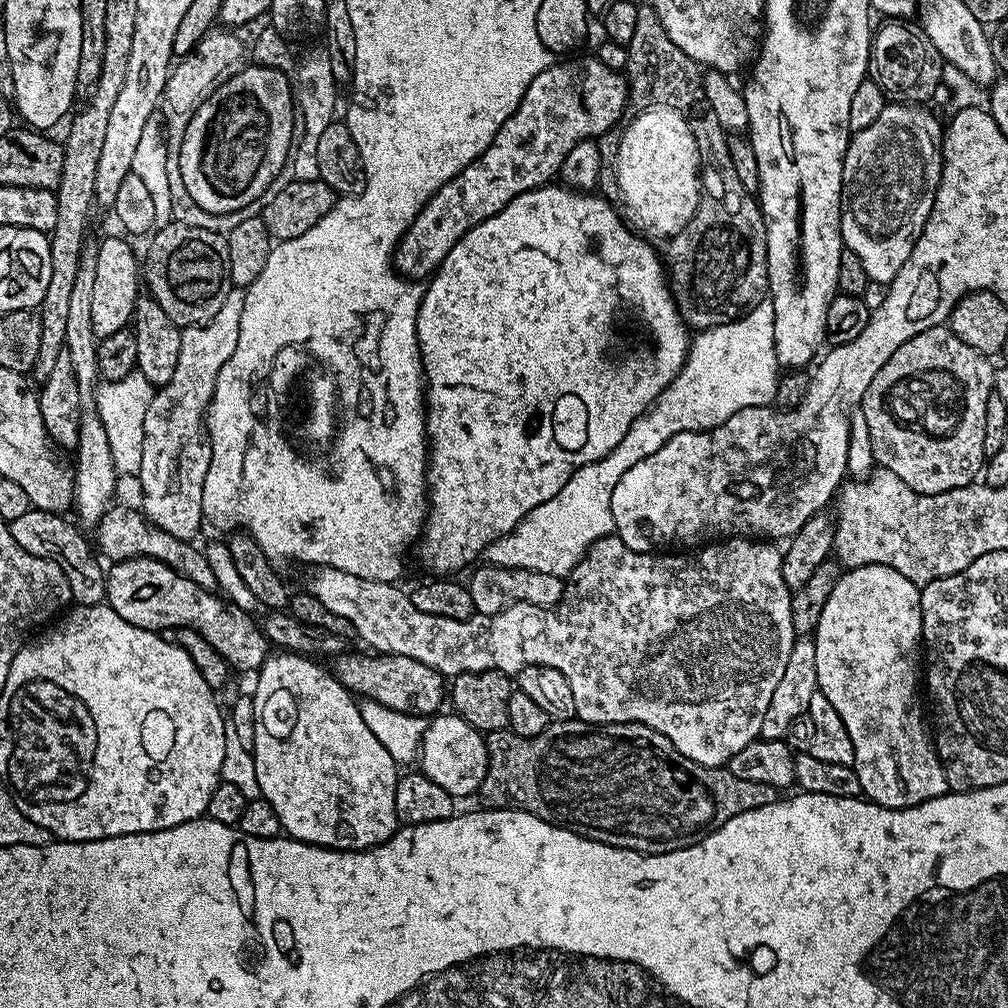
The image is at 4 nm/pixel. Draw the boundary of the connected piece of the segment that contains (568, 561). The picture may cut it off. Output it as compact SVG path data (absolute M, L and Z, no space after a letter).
M765 298L756 304L749 312L744 313L738 320L733 320L730 324L720 324L716 328L705 328L699 333L700 337L691 341L688 349L688 357L684 359L684 369L674 378L674 382L665 388L664 393L656 399L656 403L648 409L647 412L636 419L634 426L630 426L630 430L626 434L626 438L622 438L622 442L618 442L618 446L606 458L602 458L593 464L584 464L577 468L574 475L566 482L566 486L562 486L562 490L558 490L558 494L554 494L554 498L550 498L546 502L542 502L542 506L538 506L534 510L530 510L530 514L526 514L526 518L522 518L522 522L518 522L518 526L512 532L507 532L504 539L492 544L488 547L486 553L487 563L497 564L503 568L521 568L522 570L538 570L542 574L554 574L561 578L567 577L568 573L574 570L574 566L588 553L588 547L594 542L598 542L603 536L613 535L614 518L610 514L610 494L614 494L614 486L618 486L618 478L622 478L622 474L626 474L626 470L630 470L630 466L635 466L637 462L642 462L642 458L650 458L650 454L654 454L654 450L662 450L662 446L666 442L670 442L670 438L674 438L674 434L679 432L707 432L708 429L718 426L722 422L726 422L726 418L730 418L734 414L738 414L738 410L743 408L762 408L773 403L776 394L776 386L778 381L778 365L776 363L776 351L774 350L774 306L771 299Z

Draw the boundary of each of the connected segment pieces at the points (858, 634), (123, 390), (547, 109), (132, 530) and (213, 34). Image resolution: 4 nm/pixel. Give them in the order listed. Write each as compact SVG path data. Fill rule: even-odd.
M871 564L861 568L849 568L841 575L838 586L834 586L830 593L830 599L826 601L826 607L822 609L822 618L818 618L818 626L814 633L818 658L818 682L817 689L830 698L830 706L838 710L838 718L846 726L846 734L850 734L850 742L854 742L854 767L858 774L861 793L874 804L881 804L887 808L909 808L918 806L930 798L938 798L949 791L948 779L944 768L940 764L940 755L936 752L930 728L924 725L924 708L920 705L920 692L922 696L922 610L920 609L920 588L910 578L898 574L890 566Z
M139 370L118 381L101 381L95 389L96 413L109 435L110 450L117 473L137 475L142 462L143 423L155 388Z
M595 55L580 56L577 60L570 60L574 58L564 58L559 62L553 62L548 65L546 70L542 70L542 74L538 74L538 78L534 78L534 82L530 82L530 86L526 90L526 94L522 98L522 102L514 110L514 114L510 118L506 118L506 122L498 130L498 134L494 134L494 142L490 142L490 146L482 155L478 157L474 162L470 162L470 166L466 166L458 173L454 178L450 178L450 182L446 182L444 185L436 191L428 199L423 210L416 215L414 222L405 230L404 235L401 236L398 243L396 243L396 250L394 253L394 267L401 276L414 280L417 282L424 282L429 279L435 273L436 269L440 267L440 263L446 258L446 254L450 254L450 250L455 246L459 240L466 235L468 231L474 226L478 226L486 218L491 216L497 216L503 208L505 208L515 196L521 196L526 194L530 190L535 188L543 188L549 183L548 180L551 176L555 177L560 171L560 167L566 162L566 154L570 154L570 150L574 150L574 146L578 142L583 140L590 140L593 138L599 138L604 135L605 132L609 132L614 125L620 120L620 115L624 112L624 108L628 105L628 82L623 71L616 71L610 69L604 65L603 62L597 59Z
M112 506L104 517L94 525L94 532L96 532L96 542L94 538L95 547L105 561L115 562L145 556L170 566L170 570L182 574L182 578L190 578L190 582L202 586L208 592L217 591L216 572L212 569L211 562L195 548L197 545L186 540L174 538L174 534L166 534L166 530L162 530L149 522L143 511L136 509L135 512L132 508Z
M211 30L194 45L192 52L179 57L174 67L169 71L168 81L165 84L164 94L160 99L158 112L163 121L163 132L166 146L166 175L170 184L170 206L172 207L172 219L175 223L194 226L202 230L227 234L234 230L234 226L248 218L258 215L256 204L248 204L237 212L223 212L214 214L210 210L202 210L190 193L186 191L186 182L182 182L182 166L180 165L180 147L184 141L186 126L190 126L190 118L203 100L210 98L218 86L222 86L234 74L238 74L246 66L246 44L235 36L235 31Z

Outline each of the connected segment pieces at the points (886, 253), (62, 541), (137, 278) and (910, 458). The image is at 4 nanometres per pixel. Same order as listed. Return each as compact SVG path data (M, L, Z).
M885 103L878 118L874 118L870 126L849 139L844 155L840 191L840 238L847 251L858 254L868 279L879 284L891 284L898 270L902 270L936 201L944 165L944 128L942 120L940 124L939 118L928 108L919 103Z
M31 507L26 514L7 521L7 526L10 534L14 534L14 542L18 542L22 550L54 562L62 570L62 574L66 574L72 600L77 605L103 604L108 591L105 565L98 559L89 539L87 542L79 530L67 520L68 518L67 515L58 512Z
M108 236L94 249L97 270L91 295L91 321L98 338L129 327L136 311L136 298L142 292L142 268L138 263L138 252L136 256L135 250L127 244L129 241L120 236Z
M947 326L922 330L898 346L890 362L874 374L874 382L870 382L870 390L866 390L862 405L875 463L888 468L890 474L898 474L910 490L927 496L973 483L981 475L986 460L984 427L986 402L993 391L992 363L983 352L974 350L974 346L966 346L966 342Z

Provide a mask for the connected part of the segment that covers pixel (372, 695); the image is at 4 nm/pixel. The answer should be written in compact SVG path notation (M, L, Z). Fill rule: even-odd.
M345 651L335 657L334 675L342 682L342 686L357 697L382 702L382 706L390 706L390 710L405 712L411 716L431 717L441 711L440 703L446 700L446 680L440 673L435 672L430 666L405 656L393 656L391 654L368 654L363 656L360 652Z

